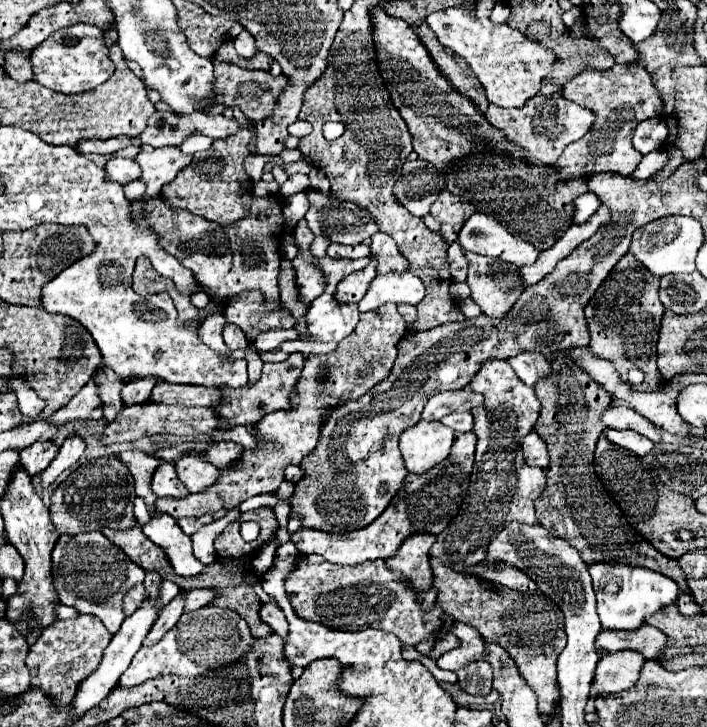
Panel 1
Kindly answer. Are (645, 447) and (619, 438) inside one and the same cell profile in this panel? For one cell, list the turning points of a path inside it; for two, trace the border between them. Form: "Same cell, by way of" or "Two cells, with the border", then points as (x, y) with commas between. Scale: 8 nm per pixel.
Same cell, by way of (632, 441)

